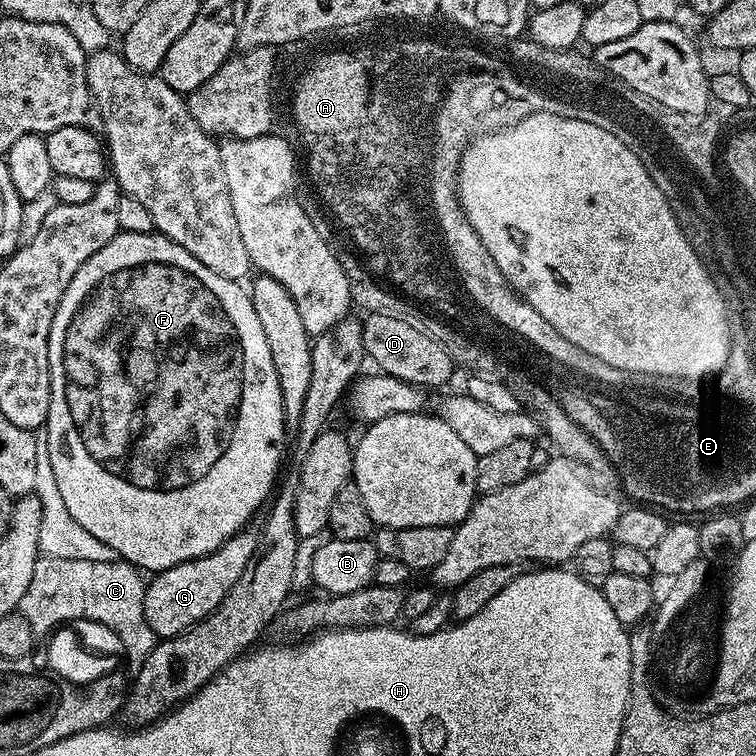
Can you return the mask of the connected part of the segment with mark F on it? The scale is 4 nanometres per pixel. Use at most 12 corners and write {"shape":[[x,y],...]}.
{"shape":[[121,231],[50,326],[71,517],[155,574],[281,475],[243,283]]}

